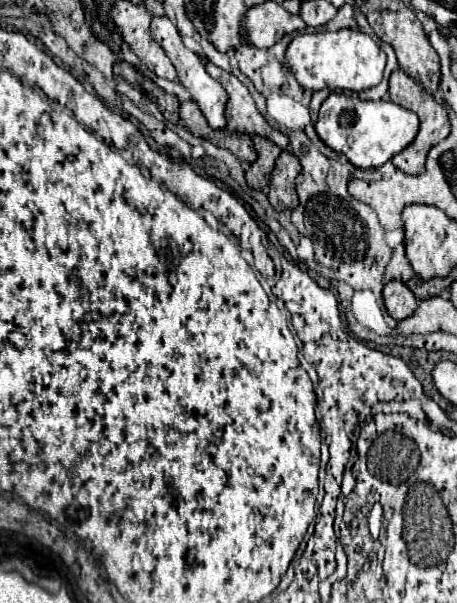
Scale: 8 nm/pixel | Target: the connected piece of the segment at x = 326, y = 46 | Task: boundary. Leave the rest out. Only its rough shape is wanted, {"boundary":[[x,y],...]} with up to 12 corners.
{"boundary":[[349,28],[289,42],[289,72],[309,90],[369,90],[385,52]]}

